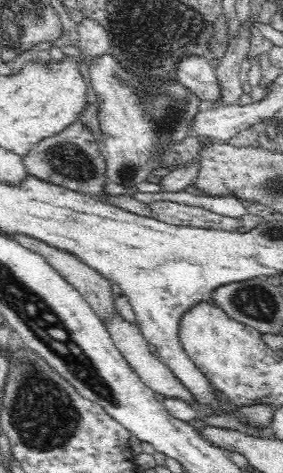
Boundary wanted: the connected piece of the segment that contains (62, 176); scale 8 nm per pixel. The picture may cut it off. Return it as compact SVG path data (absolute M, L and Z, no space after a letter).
M82 123L66 124L62 130L54 132L52 136L40 138L32 144L32 148L20 156L24 170L36 179L60 185L68 190L79 193L92 194L101 198L101 185L107 182L104 178L104 159L101 147L94 141L90 131Z

